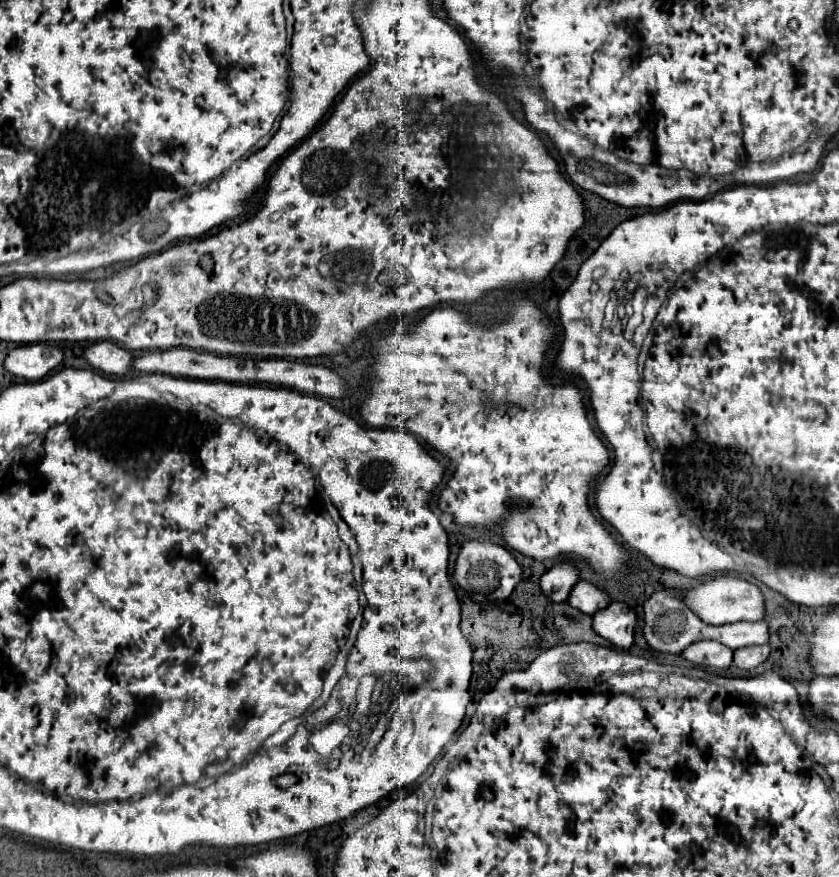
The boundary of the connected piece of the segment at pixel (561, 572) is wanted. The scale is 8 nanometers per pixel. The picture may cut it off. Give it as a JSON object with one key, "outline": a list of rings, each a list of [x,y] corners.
{"outline":[[[561,563],[555,565],[553,569],[549,569],[541,579],[541,589],[543,593],[555,601],[555,603],[563,603],[569,595],[569,591],[573,589],[573,585],[577,583],[577,569],[569,563]]]}

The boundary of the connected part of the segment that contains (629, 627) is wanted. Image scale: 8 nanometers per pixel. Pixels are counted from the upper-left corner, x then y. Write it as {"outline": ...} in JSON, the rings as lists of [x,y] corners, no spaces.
{"outline":[[[609,603],[593,615],[593,631],[619,649],[629,649],[633,645],[635,623],[635,611],[625,603]]]}

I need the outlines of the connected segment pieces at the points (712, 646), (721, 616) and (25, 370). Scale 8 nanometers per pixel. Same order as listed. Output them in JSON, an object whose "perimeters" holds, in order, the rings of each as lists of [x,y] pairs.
{"perimeters":[[[[697,641],[689,645],[681,655],[697,667],[727,669],[733,663],[733,651],[715,641]]],[[[717,575],[713,579],[699,583],[697,587],[683,589],[677,595],[683,597],[683,603],[691,611],[695,611],[695,615],[701,621],[709,625],[723,625],[723,623],[735,623],[735,621],[761,621],[765,617],[765,601],[757,585],[735,575]]],[[[33,343],[33,345],[21,345],[11,349],[3,359],[3,369],[15,377],[27,381],[39,381],[49,371],[53,371],[61,361],[63,361],[61,349],[53,345]]]]}

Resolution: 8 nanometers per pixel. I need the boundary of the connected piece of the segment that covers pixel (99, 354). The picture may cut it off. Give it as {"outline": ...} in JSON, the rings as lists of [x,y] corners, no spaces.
{"outline":[[[99,341],[91,347],[85,347],[83,359],[97,371],[107,375],[127,375],[131,371],[131,353],[117,347],[111,341]]]}

